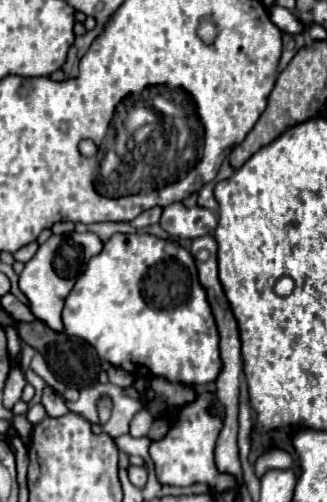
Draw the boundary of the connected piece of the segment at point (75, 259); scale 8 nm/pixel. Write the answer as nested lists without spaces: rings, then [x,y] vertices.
[[[69,233],[69,235],[51,235],[35,253],[35,257],[25,263],[23,273],[19,275],[19,289],[29,299],[29,309],[35,315],[35,319],[43,319],[49,329],[55,329],[57,333],[63,331],[61,323],[61,309],[63,301],[73,289],[77,277],[85,271],[87,261],[101,253],[101,239],[95,233]]]

